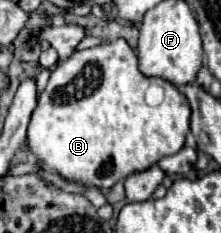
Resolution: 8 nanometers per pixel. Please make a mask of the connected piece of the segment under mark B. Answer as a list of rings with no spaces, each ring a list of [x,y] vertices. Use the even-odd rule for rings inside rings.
[[[117,38],[113,42],[79,50],[51,70],[49,84],[39,96],[37,108],[31,116],[27,138],[31,152],[39,162],[57,170],[63,178],[81,182],[83,186],[111,188],[129,174],[147,170],[161,158],[177,154],[189,134],[189,118],[191,108],[185,94],[165,78],[143,76],[135,50],[127,40]]]

